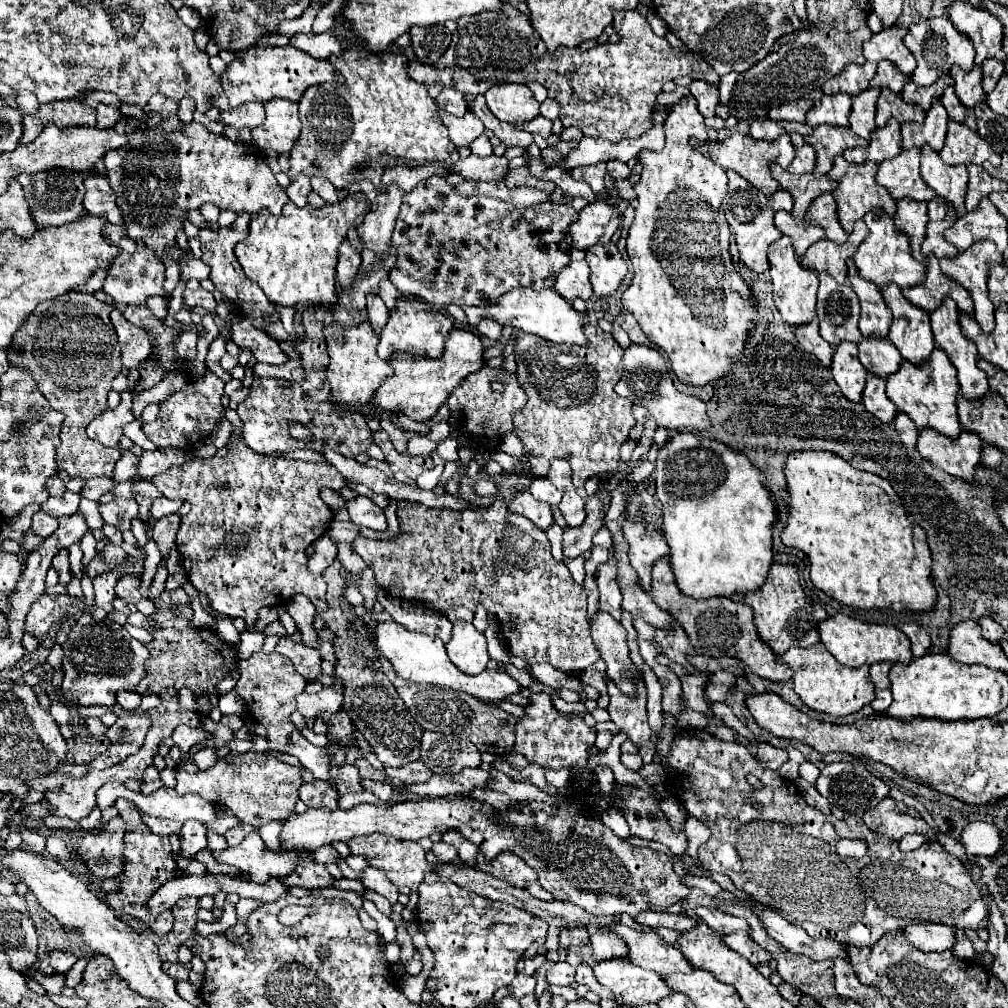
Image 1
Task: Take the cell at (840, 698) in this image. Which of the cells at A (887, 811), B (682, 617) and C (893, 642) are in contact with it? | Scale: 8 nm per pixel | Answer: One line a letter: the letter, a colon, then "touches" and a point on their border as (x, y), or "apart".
A: apart
B: touches (787, 666)
C: touches (838, 660)

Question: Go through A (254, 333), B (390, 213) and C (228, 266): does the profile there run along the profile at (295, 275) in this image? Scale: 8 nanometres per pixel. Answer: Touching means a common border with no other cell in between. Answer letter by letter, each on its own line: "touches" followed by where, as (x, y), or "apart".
A: apart
B: touches (363, 219)
C: touches (243, 269)

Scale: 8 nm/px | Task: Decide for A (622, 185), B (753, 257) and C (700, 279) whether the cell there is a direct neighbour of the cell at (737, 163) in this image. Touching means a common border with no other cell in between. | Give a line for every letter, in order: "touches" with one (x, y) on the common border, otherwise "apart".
A: apart
B: touches (751, 183)
C: touches (707, 157)

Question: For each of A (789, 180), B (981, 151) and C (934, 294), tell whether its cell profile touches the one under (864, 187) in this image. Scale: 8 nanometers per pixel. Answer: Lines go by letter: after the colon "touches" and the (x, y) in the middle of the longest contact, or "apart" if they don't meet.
A: touches (834, 181)
B: apart
C: apart

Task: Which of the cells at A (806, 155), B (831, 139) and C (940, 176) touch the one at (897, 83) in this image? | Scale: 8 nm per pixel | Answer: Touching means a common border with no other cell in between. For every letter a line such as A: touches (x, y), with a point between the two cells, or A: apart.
A: apart
B: apart
C: apart

